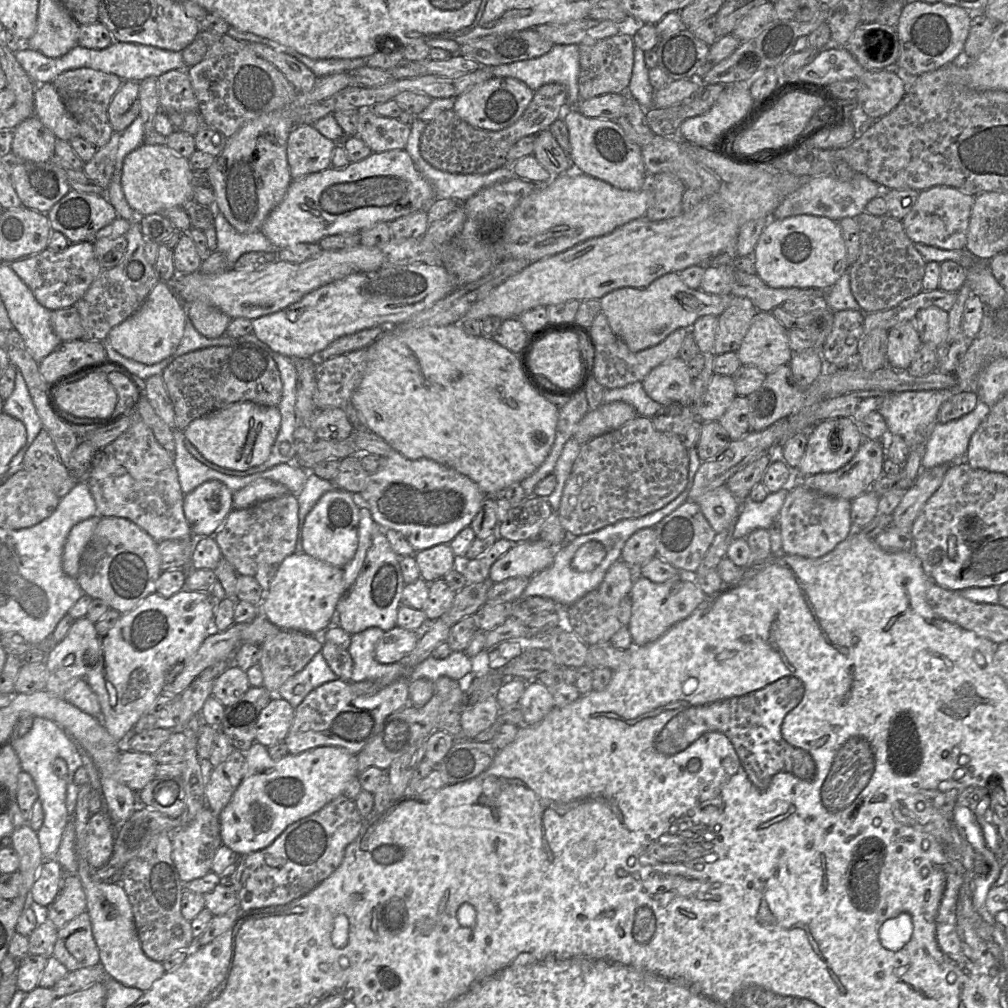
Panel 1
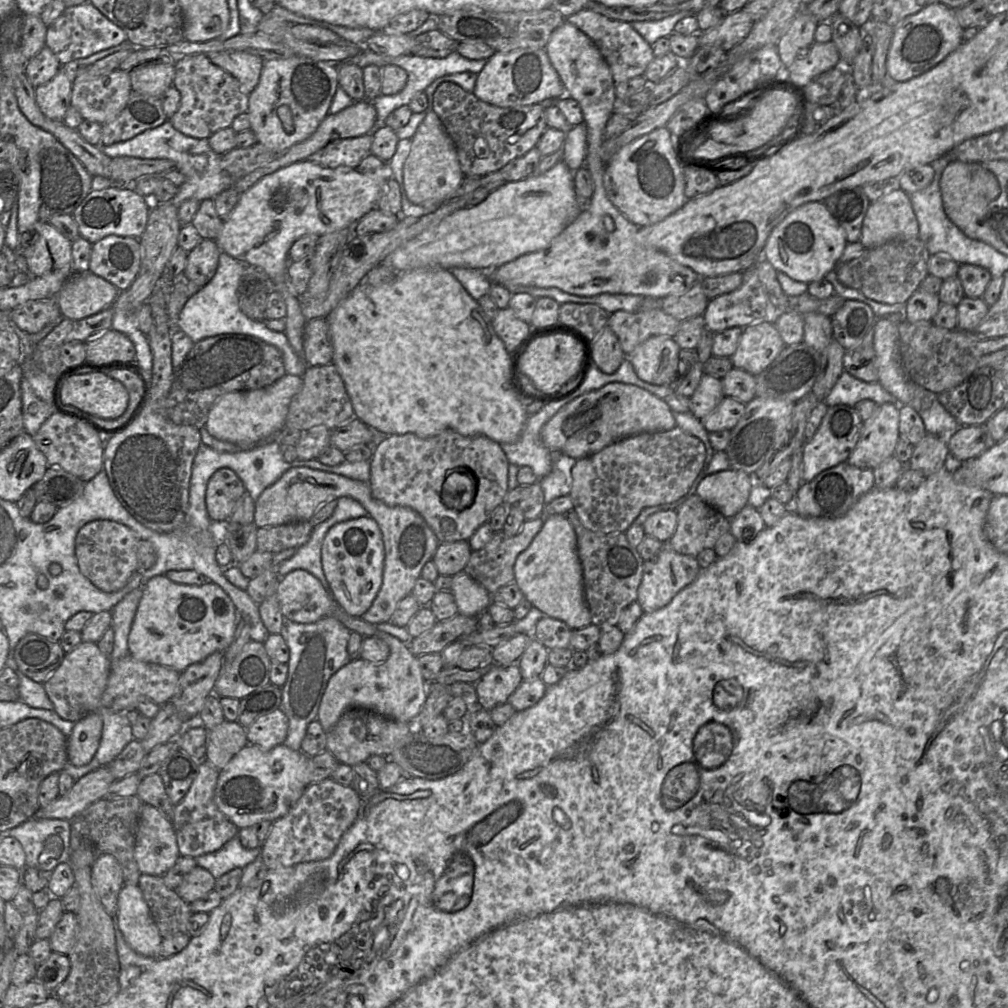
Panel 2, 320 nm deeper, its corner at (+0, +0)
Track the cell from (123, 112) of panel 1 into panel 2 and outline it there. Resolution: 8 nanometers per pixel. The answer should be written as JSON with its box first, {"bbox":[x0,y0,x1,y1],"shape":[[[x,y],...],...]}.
{"bbox":[130,61,176,97],"shape":[[[155,61],[139,65],[130,72],[133,91],[160,97],[173,85],[176,62]]]}

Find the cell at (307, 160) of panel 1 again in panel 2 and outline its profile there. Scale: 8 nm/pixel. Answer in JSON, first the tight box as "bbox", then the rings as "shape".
{"bbox":[307,133,373,169],"shape":[[[372,133],[364,134],[362,136],[353,138],[334,140],[331,141],[322,149],[312,154],[307,159],[330,168],[357,169],[360,162],[371,153],[372,142],[373,142]]]}

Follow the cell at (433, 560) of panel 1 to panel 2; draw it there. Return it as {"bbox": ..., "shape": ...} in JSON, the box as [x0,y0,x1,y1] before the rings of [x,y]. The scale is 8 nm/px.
{"bbox":[433,540,472,576],"shape":[[[466,540],[442,542],[433,556],[433,561],[439,574],[454,576],[464,571],[471,553],[472,549]]]}

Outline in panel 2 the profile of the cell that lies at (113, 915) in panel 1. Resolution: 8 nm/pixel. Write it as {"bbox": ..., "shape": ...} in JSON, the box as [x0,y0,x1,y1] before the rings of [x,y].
{"bbox":[116,885,163,958],"shape":[[[124,885],[118,896],[116,927],[136,953],[159,958],[163,938],[138,885]]]}

